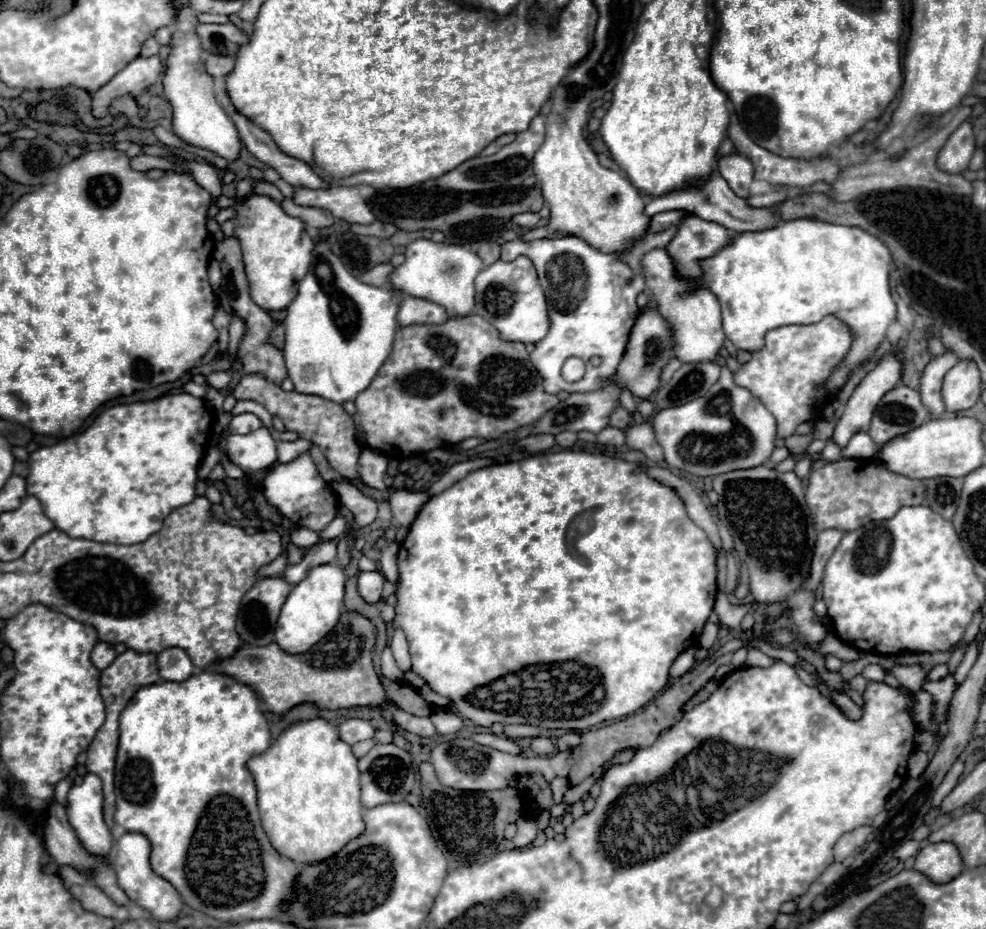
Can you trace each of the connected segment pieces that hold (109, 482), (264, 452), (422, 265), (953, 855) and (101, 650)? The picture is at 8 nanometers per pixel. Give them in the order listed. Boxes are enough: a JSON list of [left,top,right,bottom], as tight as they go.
[[26,393,214,545],[226,427,276,473],[388,239,484,317],[914,843,962,883],[92,641,116,671]]

